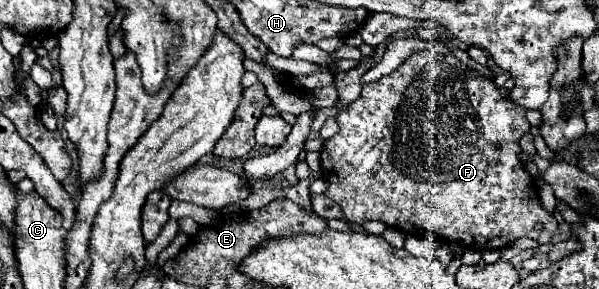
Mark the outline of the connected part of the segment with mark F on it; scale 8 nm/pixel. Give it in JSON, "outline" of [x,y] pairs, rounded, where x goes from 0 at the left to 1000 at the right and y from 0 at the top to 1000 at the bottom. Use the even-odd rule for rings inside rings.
{"outline":[[[701,173],[694,187],[688,187],[664,242],[658,242],[654,256],[634,270],[631,284],[621,284],[614,298],[604,304],[604,325],[594,353],[588,353],[578,381],[571,381],[564,394],[564,464],[554,471],[551,484],[541,491],[538,512],[538,540],[534,540],[534,574],[538,574],[538,616],[548,630],[548,657],[541,664],[548,685],[554,685],[561,706],[568,706],[574,747],[581,768],[591,775],[608,775],[614,761],[631,761],[641,768],[651,789],[661,789],[674,810],[698,810],[698,803],[715,803],[725,810],[731,824],[741,830],[768,830],[768,844],[775,844],[785,865],[835,865],[848,844],[855,844],[855,830],[881,817],[902,844],[918,837],[922,810],[928,803],[932,775],[925,761],[925,747],[918,747],[908,720],[905,699],[898,685],[898,651],[895,651],[895,623],[875,588],[875,561],[868,554],[868,505],[865,484],[868,471],[875,471],[885,450],[885,429],[878,415],[878,381],[865,374],[865,360],[838,339],[838,325],[828,311],[825,284],[818,284],[815,270],[808,270],[805,256],[791,249],[788,235],[781,235],[778,221],[771,221],[761,194],[755,187],[738,187],[728,173]],[[895,775],[905,775],[908,789],[902,803],[891,803]]]}

